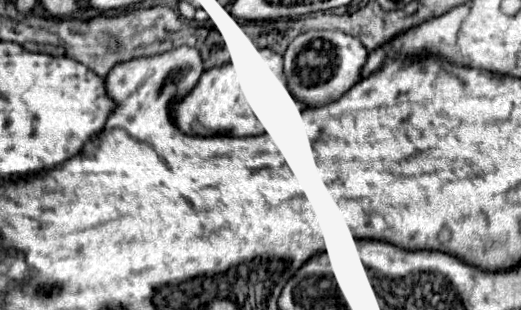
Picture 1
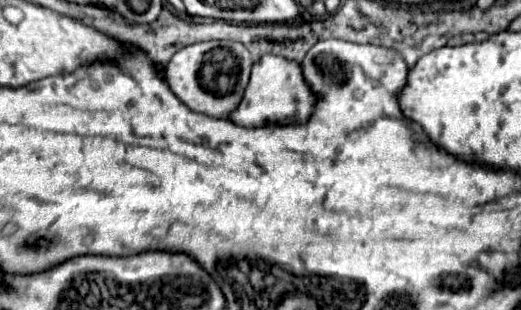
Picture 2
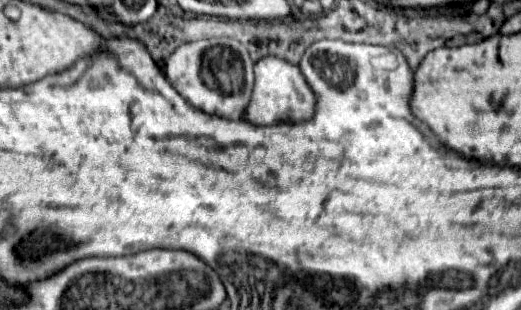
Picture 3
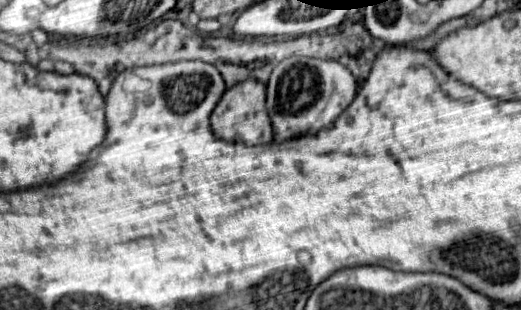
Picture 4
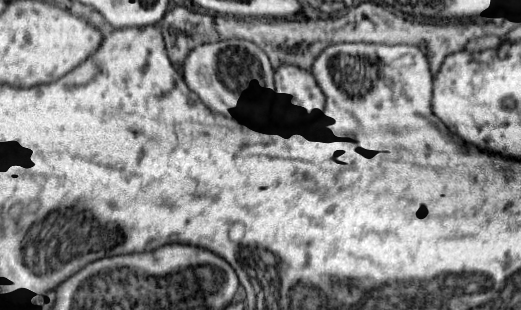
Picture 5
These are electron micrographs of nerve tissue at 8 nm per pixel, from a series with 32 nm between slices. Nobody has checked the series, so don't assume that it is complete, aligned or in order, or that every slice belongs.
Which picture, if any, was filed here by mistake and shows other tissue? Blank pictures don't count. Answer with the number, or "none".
none

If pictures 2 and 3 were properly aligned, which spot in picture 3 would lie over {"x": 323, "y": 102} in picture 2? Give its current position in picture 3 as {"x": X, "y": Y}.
{"x": 328, "y": 102}

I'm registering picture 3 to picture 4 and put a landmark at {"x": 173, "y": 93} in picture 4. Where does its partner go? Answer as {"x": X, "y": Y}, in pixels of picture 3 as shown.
{"x": 349, "y": 71}

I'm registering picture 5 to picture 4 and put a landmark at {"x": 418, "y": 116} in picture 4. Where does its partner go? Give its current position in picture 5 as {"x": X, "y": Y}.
{"x": 120, "y": 99}

